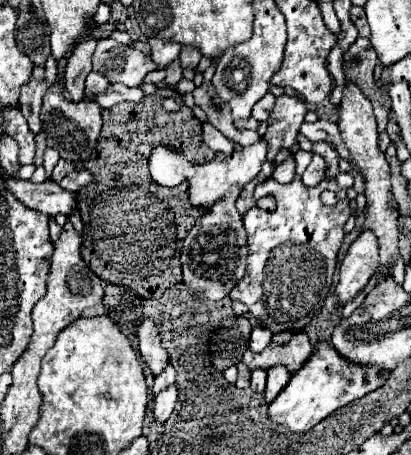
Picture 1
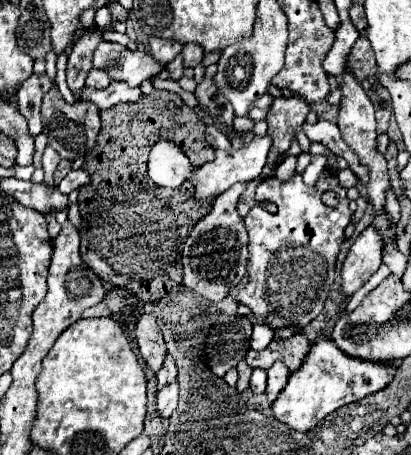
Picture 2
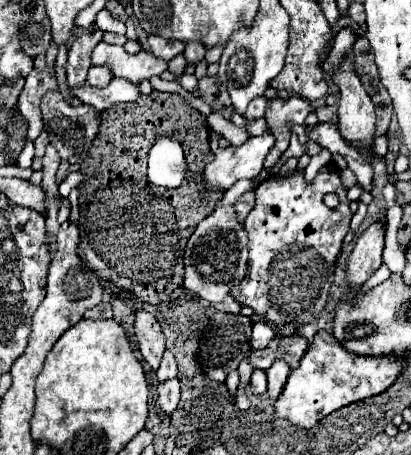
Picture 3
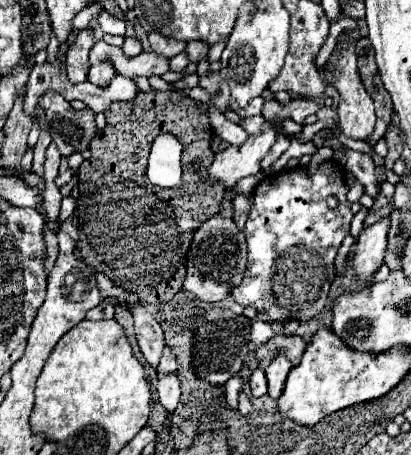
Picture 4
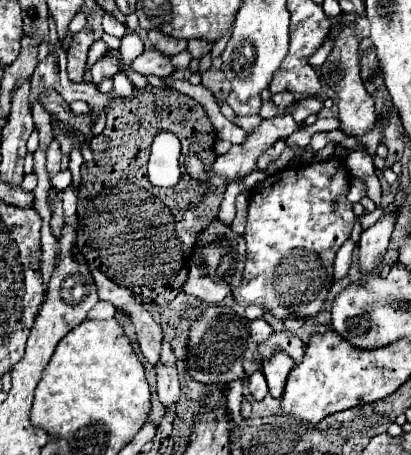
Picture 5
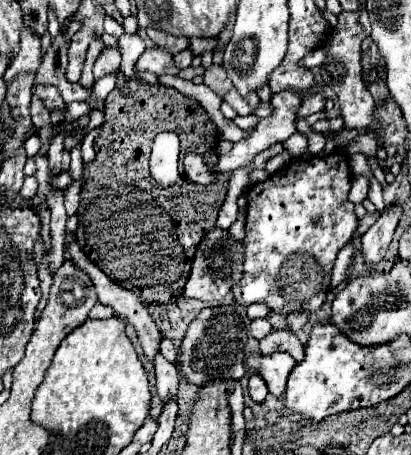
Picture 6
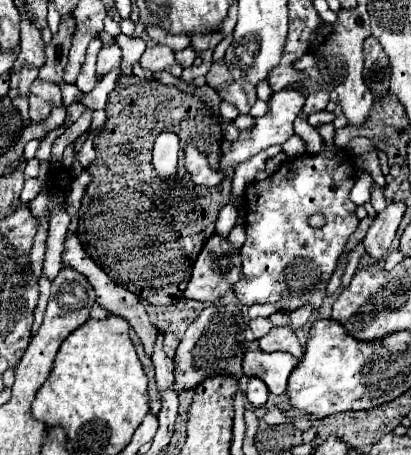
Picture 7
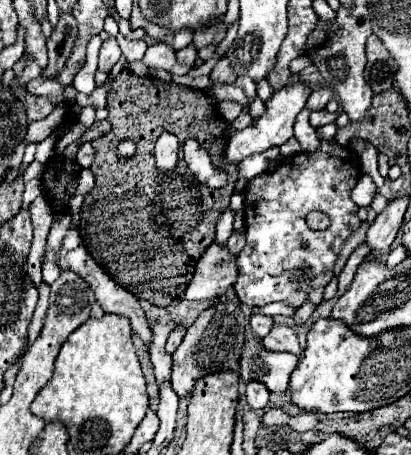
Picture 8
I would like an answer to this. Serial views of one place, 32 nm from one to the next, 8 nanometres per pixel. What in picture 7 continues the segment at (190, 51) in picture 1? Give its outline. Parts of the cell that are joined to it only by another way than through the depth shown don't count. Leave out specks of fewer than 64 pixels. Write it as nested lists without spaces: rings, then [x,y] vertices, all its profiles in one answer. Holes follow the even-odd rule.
[[[220,30],[210,32],[210,34],[194,34],[194,36],[192,36],[192,48],[196,48],[196,52],[200,54],[200,52],[206,50],[206,48],[214,48],[222,38],[224,38],[224,36],[222,36]]]

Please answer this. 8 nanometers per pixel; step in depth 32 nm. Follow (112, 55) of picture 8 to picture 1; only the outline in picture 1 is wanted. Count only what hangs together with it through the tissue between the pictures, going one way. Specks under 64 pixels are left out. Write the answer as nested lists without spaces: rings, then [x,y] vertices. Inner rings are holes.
[[[90,72],[86,78],[86,94],[98,94],[108,88],[108,78],[102,72]]]

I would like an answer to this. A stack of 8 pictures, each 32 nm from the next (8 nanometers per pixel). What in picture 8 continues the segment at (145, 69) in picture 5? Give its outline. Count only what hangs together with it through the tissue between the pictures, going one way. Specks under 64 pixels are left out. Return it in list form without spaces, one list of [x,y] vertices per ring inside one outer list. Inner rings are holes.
[[[164,42],[152,44],[144,56],[144,64],[148,68],[162,68],[170,72],[176,66],[176,50]]]

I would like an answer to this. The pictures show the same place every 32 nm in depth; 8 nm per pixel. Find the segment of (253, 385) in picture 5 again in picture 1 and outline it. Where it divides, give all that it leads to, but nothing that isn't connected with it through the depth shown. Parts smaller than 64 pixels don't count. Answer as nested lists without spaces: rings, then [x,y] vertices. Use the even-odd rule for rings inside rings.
[[[255,369],[252,372],[252,378],[250,378],[250,388],[254,392],[264,392],[264,386],[266,386],[266,372],[261,369]]]

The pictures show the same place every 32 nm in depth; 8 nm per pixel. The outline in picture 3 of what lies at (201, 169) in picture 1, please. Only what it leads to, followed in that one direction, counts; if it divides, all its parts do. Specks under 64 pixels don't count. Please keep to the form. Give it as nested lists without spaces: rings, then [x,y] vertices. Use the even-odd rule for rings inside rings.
[[[272,132],[262,136],[250,136],[242,146],[234,148],[214,148],[216,158],[206,166],[204,180],[208,188],[228,190],[234,182],[242,178],[256,178],[262,170],[262,162],[268,150],[274,146]]]

